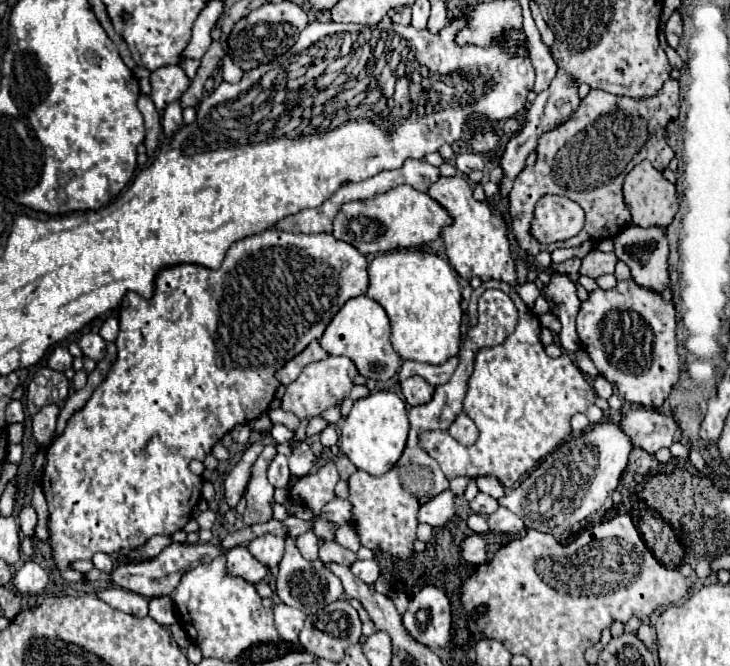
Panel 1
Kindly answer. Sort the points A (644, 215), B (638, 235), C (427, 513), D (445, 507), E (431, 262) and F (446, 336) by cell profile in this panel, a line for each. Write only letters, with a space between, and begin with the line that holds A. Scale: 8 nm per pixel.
A
B
C D
E F

